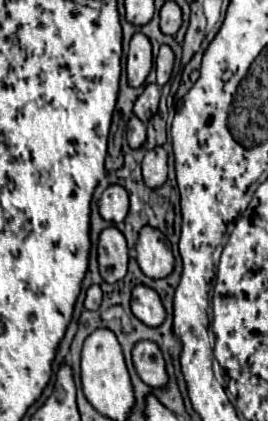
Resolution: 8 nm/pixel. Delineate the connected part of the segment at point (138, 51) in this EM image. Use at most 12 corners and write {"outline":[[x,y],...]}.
{"outline":[[136,32],[130,40],[128,84],[144,84],[152,68],[150,40]]}

